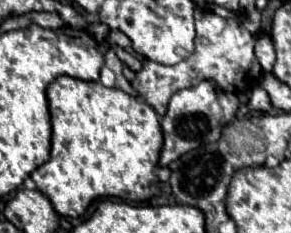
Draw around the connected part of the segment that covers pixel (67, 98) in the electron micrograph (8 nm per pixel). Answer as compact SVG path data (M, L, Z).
M68 75L48 85L52 115L50 161L32 171L36 189L66 217L80 217L100 197L144 201L160 193L156 167L162 149L162 127L156 111L122 89L82 81Z

